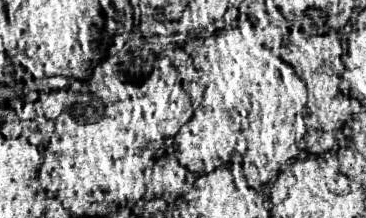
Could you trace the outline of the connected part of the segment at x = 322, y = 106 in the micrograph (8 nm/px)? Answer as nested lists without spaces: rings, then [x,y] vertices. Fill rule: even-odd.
[[[291,30],[289,36],[281,44],[281,58],[287,62],[295,74],[305,82],[309,90],[307,100],[307,132],[303,136],[303,144],[306,151],[313,156],[324,156],[336,144],[336,134],[350,115],[348,104],[349,99],[339,90],[339,74],[341,74],[341,56],[343,48],[337,32],[329,34],[303,34],[297,30]]]

